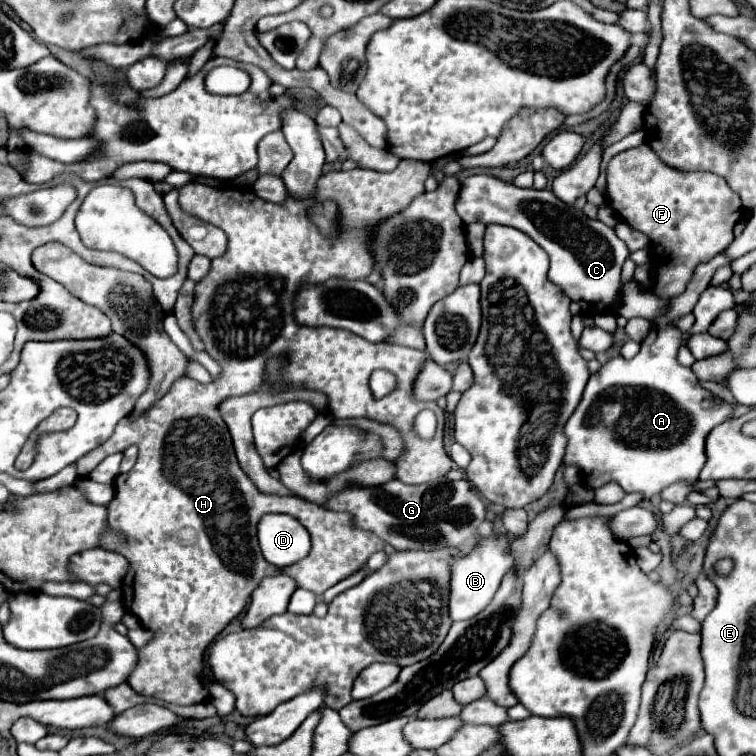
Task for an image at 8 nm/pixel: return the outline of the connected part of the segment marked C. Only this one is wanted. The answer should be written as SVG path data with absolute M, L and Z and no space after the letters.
M475 174L463 180L455 210L465 224L477 220L483 224L495 222L513 226L531 236L549 254L549 280L561 286L575 302L599 304L599 308L583 308L583 312L595 314L601 308L609 308L615 302L615 296L621 292L621 266L629 256L629 250L617 238L613 228L599 220L587 218L581 210L561 200L557 210L557 200L559 198L551 190L525 190L493 176Z

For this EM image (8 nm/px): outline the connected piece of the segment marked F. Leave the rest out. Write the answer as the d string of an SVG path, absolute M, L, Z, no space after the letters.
M649 146L629 148L613 156L607 164L607 200L609 206L635 230L647 234L655 246L661 246L667 254L663 265L657 270L653 292L665 300L679 296L687 282L691 280L693 270L723 252L733 242L733 226L743 216L743 204L737 192L729 188L729 184L713 174L713 172L681 172L665 166L659 156Z

